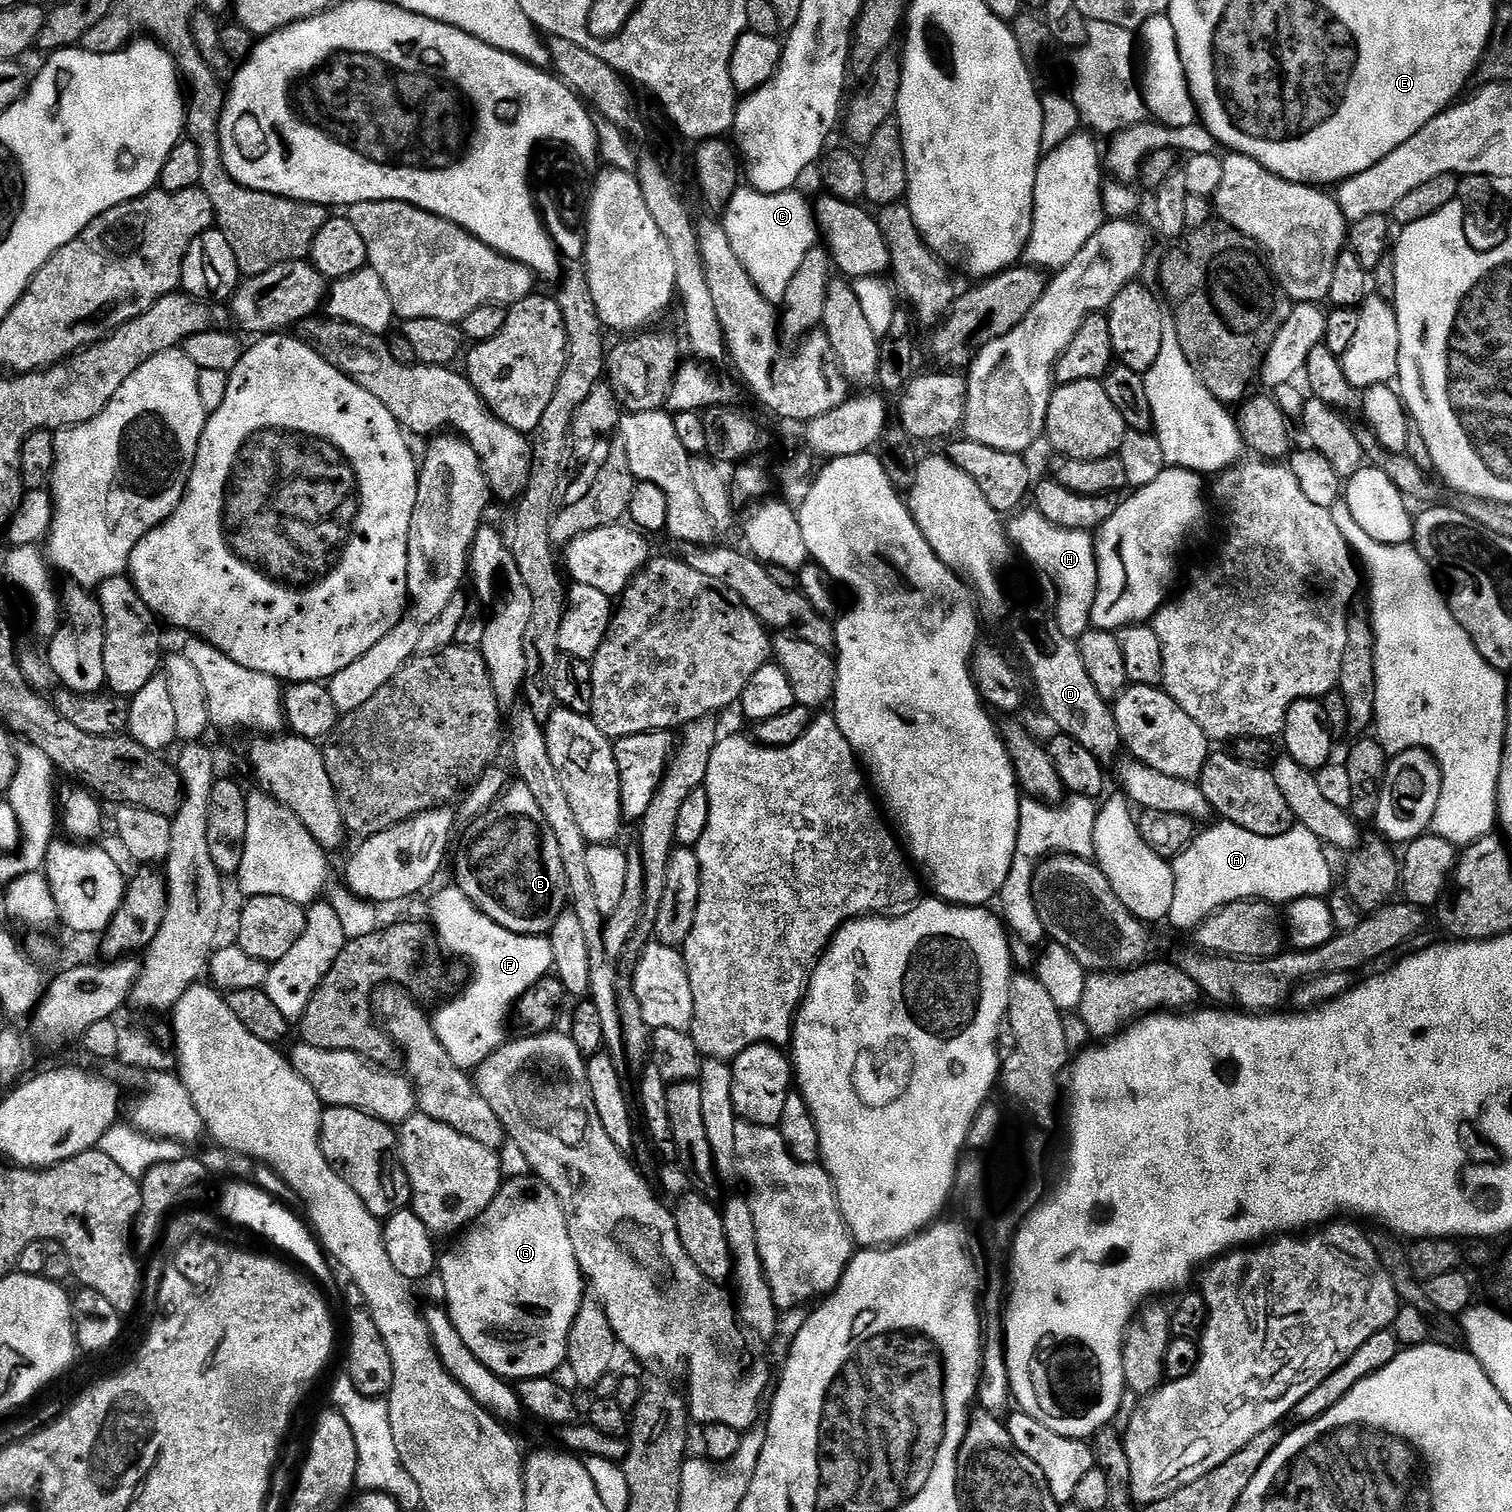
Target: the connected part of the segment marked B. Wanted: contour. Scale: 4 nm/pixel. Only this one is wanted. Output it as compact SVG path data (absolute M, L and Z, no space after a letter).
M513 783L502 795L500 800L494 802L494 806L490 806L488 812L483 812L478 819L471 821L467 825L468 828L464 832L464 837L460 840L460 849L455 849L454 860L456 856L456 880L455 887L466 894L466 898L470 898L470 902L474 902L474 906L482 914L486 914L494 922L498 922L498 926L502 926L511 932L517 932L519 936L548 936L551 933L554 922L558 922L558 918L569 907L568 899L568 875L566 874L566 866L562 866L562 854L558 850L558 838L554 838L554 830L550 830L550 822L546 822L546 817L542 815L542 809L538 806L538 802L534 802L534 797L530 795L530 790L526 790L526 786L522 783Z

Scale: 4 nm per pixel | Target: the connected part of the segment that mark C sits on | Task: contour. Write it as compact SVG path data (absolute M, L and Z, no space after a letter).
M740 186L728 199L723 209L722 223L730 238L730 246L734 246L734 254L738 254L738 262L742 262L742 266L746 266L746 274L754 278L754 286L758 286L760 293L771 304L783 305L786 286L790 286L790 278L794 278L799 264L802 263L802 258L806 258L806 254L810 254L810 250L818 244L816 217L810 200L808 204L807 198L800 193L800 190L766 194L757 192L751 186Z

